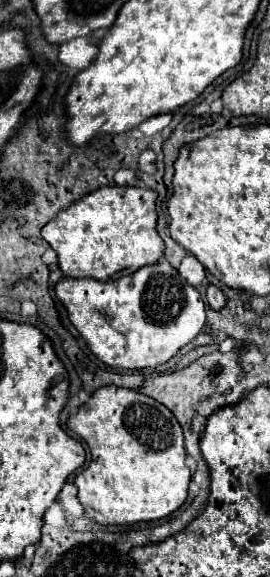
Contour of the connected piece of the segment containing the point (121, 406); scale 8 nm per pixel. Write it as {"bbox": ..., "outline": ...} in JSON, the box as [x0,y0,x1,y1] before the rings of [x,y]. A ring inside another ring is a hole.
{"bbox":[67,386,191,524],"outline":[[[103,386],[103,388],[97,388],[97,390],[91,394],[89,402],[83,404],[83,406],[79,408],[79,412],[67,420],[67,426],[69,426],[69,430],[73,430],[75,434],[79,434],[79,436],[85,440],[85,444],[89,446],[89,450],[91,450],[91,464],[89,464],[83,472],[77,474],[75,486],[77,486],[77,490],[79,490],[79,494],[77,494],[79,502],[83,504],[85,512],[87,512],[95,522],[99,522],[99,524],[135,524],[135,522],[159,520],[159,518],[165,518],[165,516],[169,516],[171,512],[175,512],[175,510],[185,502],[187,490],[189,490],[189,482],[191,482],[191,470],[189,470],[189,466],[187,466],[187,462],[185,462],[187,452],[185,452],[185,446],[183,446],[183,430],[181,430],[179,422],[175,420],[173,412],[171,412],[169,408],[165,408],[161,402],[157,402],[157,400],[153,400],[153,398],[141,394],[141,392],[129,390],[129,388]]]}

